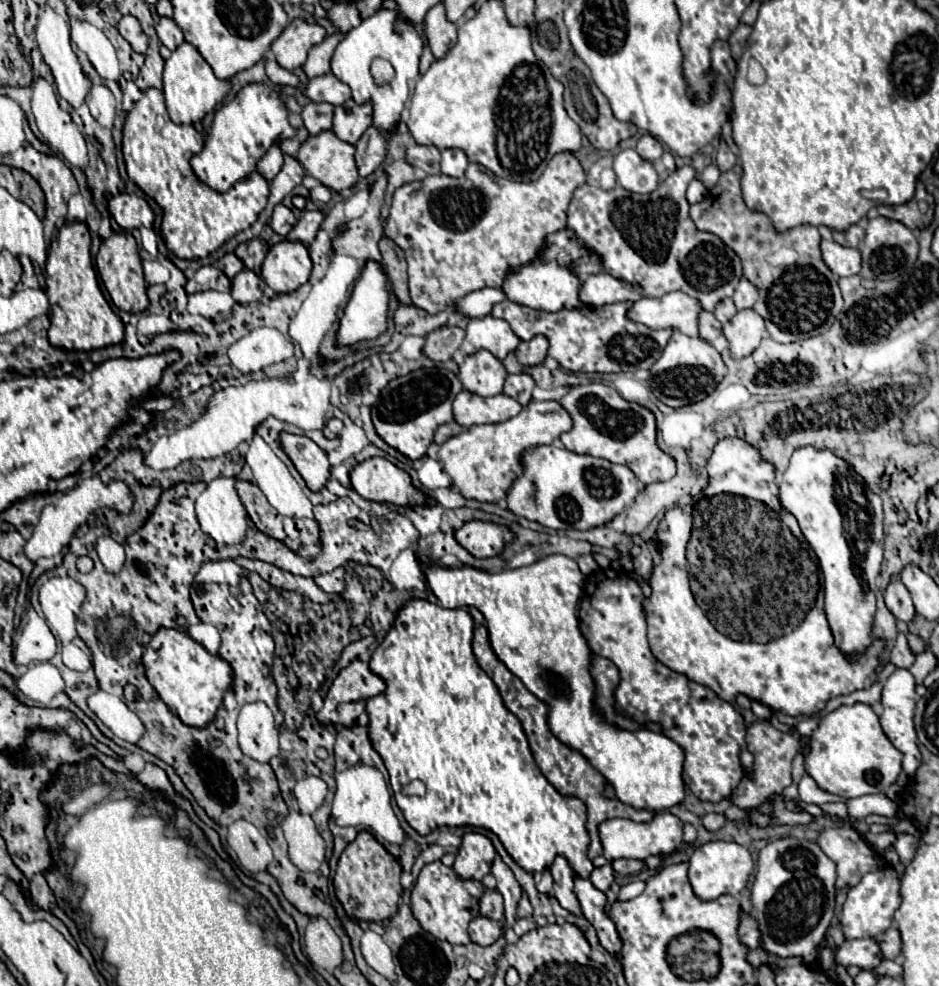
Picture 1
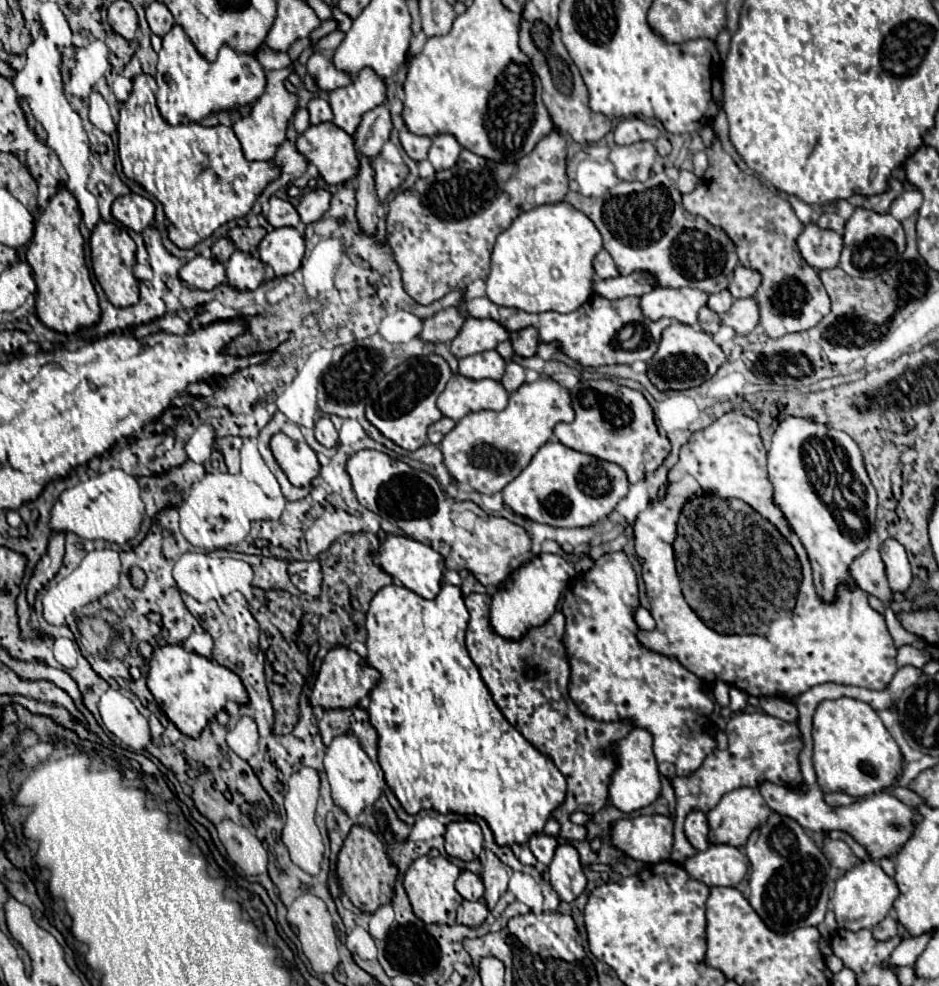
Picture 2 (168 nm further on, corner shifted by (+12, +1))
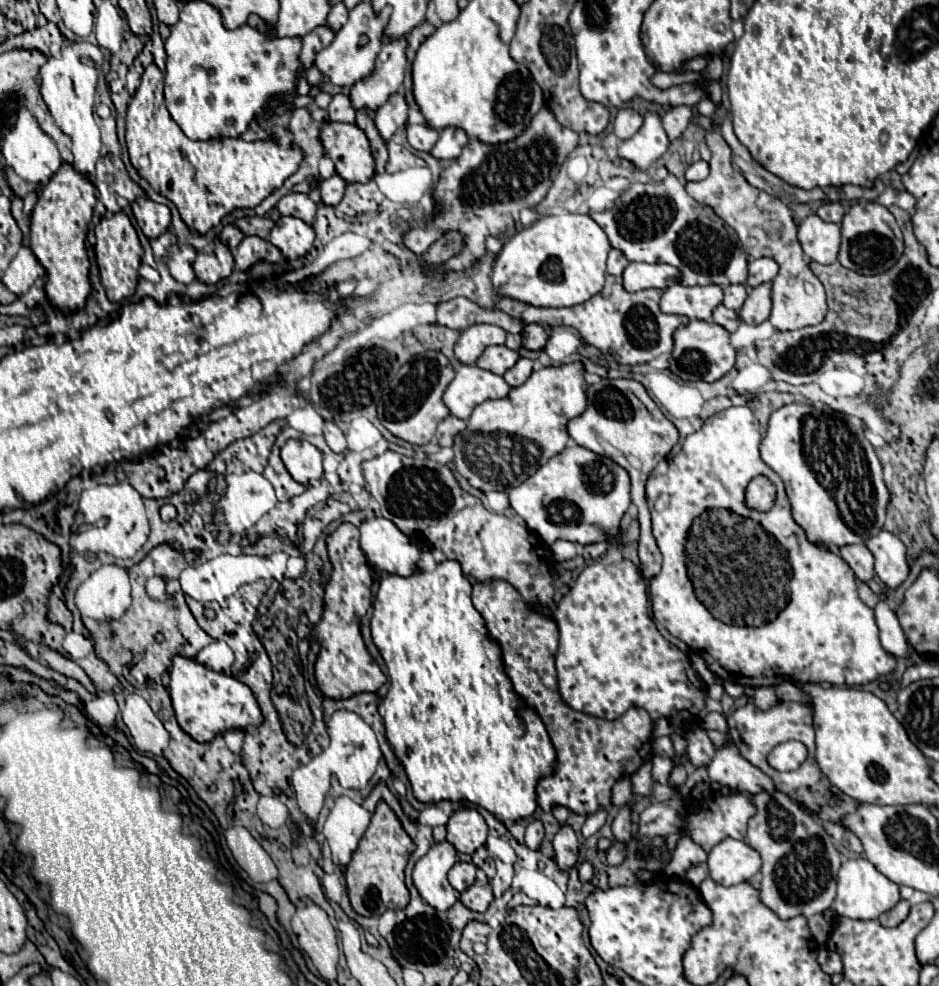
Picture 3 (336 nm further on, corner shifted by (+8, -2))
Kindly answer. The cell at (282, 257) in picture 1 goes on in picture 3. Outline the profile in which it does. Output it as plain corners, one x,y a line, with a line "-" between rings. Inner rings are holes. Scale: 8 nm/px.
280,217
270,231
272,245
276,245
288,261
304,257
314,243
314,229
296,217

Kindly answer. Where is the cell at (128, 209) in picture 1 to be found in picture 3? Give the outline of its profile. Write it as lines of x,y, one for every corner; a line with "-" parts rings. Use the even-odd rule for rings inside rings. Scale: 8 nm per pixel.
152,199
132,201
132,213
146,237
158,237
170,227
170,209
166,205
154,203

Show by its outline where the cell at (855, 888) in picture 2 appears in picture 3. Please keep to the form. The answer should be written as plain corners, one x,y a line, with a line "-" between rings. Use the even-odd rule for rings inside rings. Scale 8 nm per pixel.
858,857
842,863
838,873
838,895
834,899
834,909
838,911
838,915
854,921
876,921
884,911
890,911
892,907
896,907
900,899
902,897
900,897
898,885
892,883
880,871
876,871
876,867
870,861

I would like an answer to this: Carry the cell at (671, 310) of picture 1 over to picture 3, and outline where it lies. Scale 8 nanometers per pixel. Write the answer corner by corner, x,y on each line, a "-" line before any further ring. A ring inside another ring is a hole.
680,283
668,287
660,299
660,311
686,315
688,319
710,321
712,309
722,303
722,289
716,285
684,287

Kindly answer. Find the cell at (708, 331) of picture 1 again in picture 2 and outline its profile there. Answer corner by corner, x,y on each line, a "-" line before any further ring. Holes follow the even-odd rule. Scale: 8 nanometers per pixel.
704,306
702,310
700,310
700,328
704,330
704,332
708,332
708,334
716,334
718,332
718,328
720,328
720,316
714,312
714,310
710,310
708,306

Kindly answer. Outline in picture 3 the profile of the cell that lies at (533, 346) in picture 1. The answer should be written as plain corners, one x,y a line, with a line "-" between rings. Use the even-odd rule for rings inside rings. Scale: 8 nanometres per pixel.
526,325
522,329
522,345
530,351
542,351
546,345
546,329
542,325

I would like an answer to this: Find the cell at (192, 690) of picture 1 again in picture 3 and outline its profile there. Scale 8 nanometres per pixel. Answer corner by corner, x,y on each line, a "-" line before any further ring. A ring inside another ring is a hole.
180,655
172,659
168,693
178,725
198,743
208,743
214,739
214,735
228,729
244,729
246,725
262,723
262,713
254,699
254,693
244,683
240,683
232,675
216,673
196,663
194,659
186,659

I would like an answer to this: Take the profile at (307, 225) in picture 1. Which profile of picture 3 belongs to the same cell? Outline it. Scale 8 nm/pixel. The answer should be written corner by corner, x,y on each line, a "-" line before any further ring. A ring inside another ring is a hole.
336,173
330,179
324,179
320,185
320,199
324,205
336,207
340,203
340,199
344,197
344,189
346,189
346,181
340,179

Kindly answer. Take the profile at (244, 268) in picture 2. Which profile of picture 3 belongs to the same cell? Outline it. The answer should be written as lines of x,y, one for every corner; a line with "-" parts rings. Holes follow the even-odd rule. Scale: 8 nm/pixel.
244,237
244,241
238,245
238,249
234,253
234,261
236,261
236,267
242,273
246,273
252,265
256,265
260,261
268,261
268,263
280,265
284,261
284,257
268,241
260,239
260,237

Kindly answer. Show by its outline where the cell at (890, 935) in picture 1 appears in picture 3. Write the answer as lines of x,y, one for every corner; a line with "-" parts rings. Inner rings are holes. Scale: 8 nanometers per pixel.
900,901
894,909
890,909
890,911
886,911
884,915
880,915
880,925
882,927
898,927
906,917
908,917
908,911
910,911
910,905
908,905
908,901

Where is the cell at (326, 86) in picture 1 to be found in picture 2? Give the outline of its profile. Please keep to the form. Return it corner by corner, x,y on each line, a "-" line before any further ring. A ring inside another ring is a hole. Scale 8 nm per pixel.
316,52
310,56
308,64
308,74
316,80
318,88
324,90
324,92
332,92
336,88
342,88
342,86
348,86
350,84
350,74
338,70
334,64
332,64
332,58
328,58
326,54
322,52

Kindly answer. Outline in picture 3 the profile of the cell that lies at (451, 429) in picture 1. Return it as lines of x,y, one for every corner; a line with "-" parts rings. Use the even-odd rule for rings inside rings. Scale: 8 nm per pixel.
448,415
436,429
436,443
440,447
452,447
454,437
466,427
466,423
454,415

